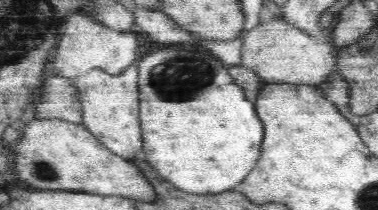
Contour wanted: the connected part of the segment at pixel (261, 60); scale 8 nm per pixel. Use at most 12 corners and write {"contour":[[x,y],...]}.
{"contour":[[275,18],[244,36],[242,65],[266,84],[319,87],[336,49]]}

